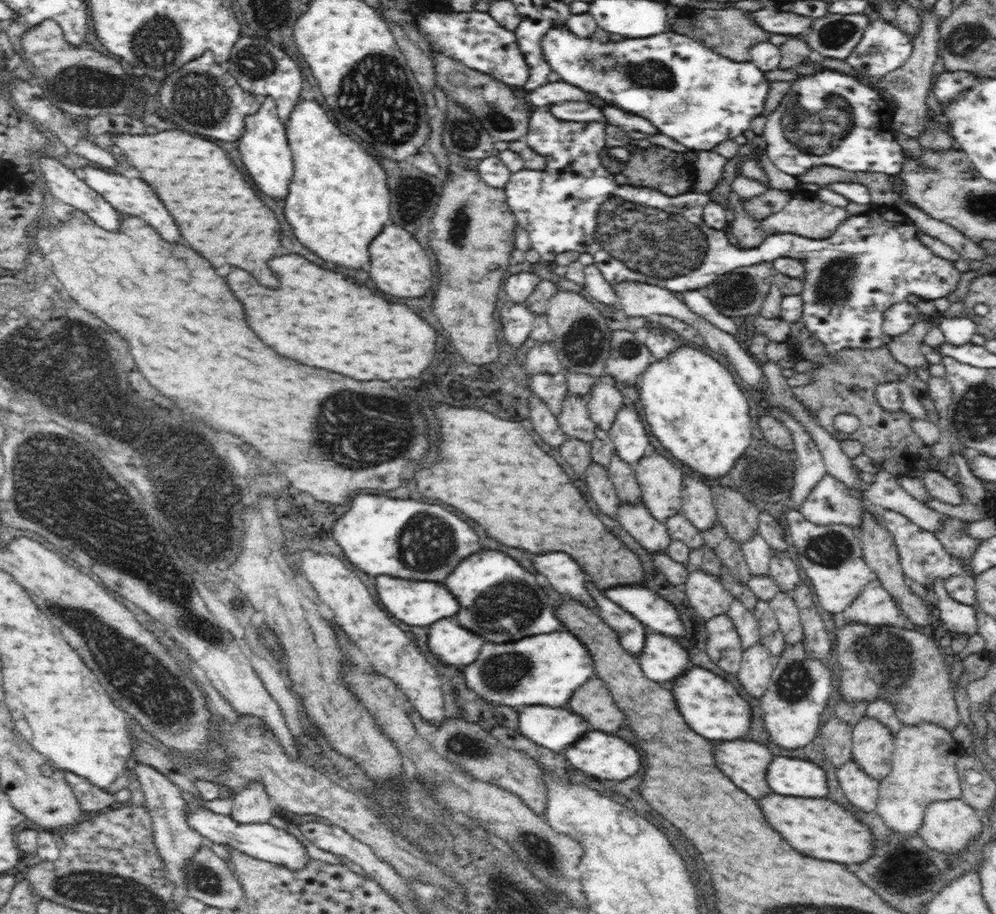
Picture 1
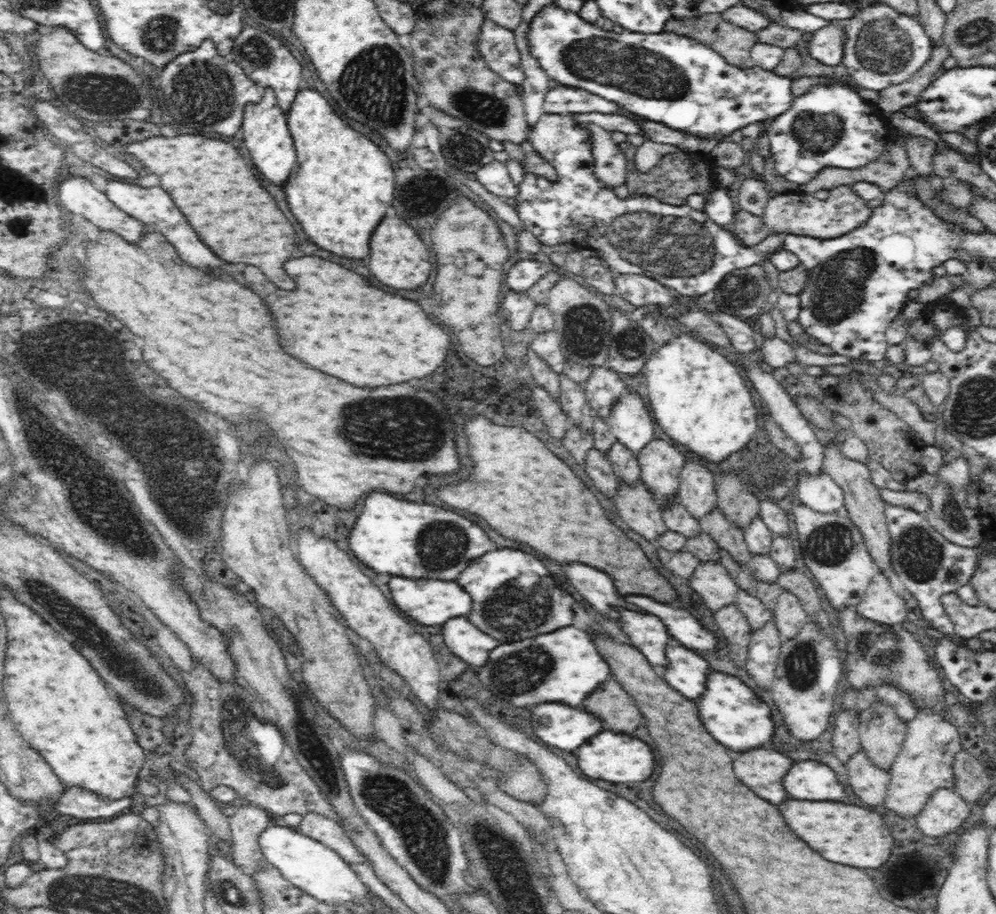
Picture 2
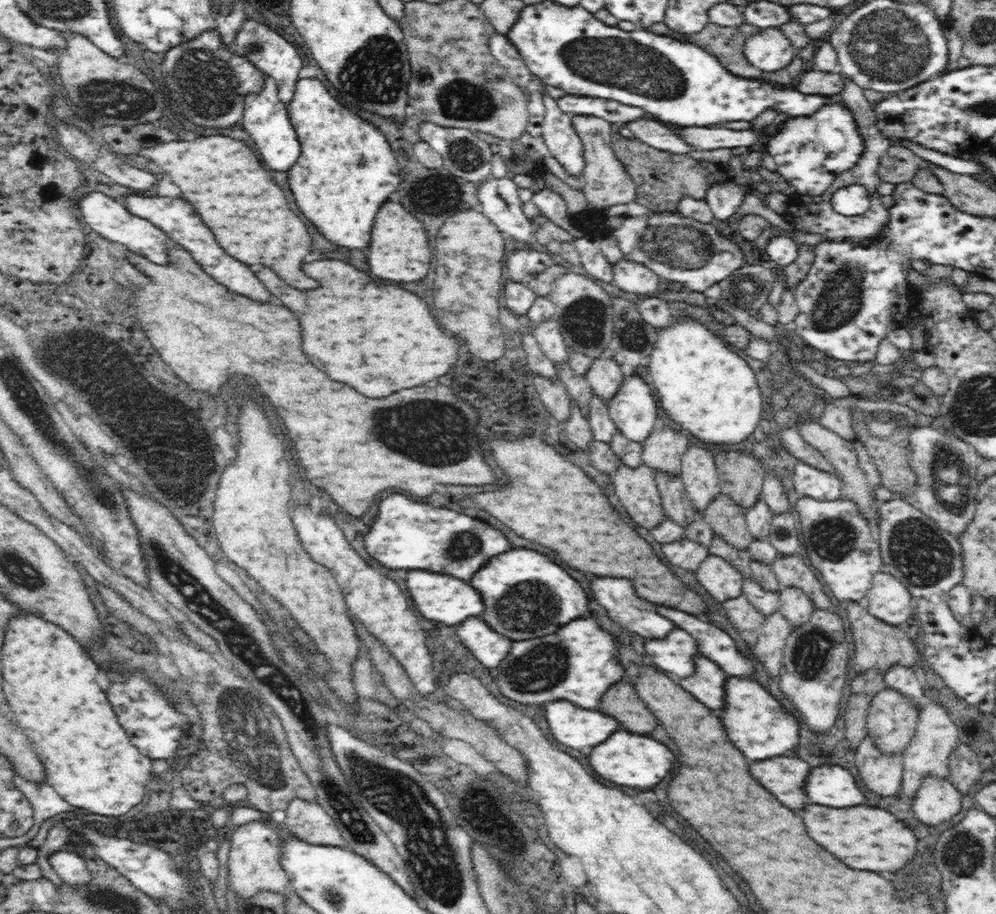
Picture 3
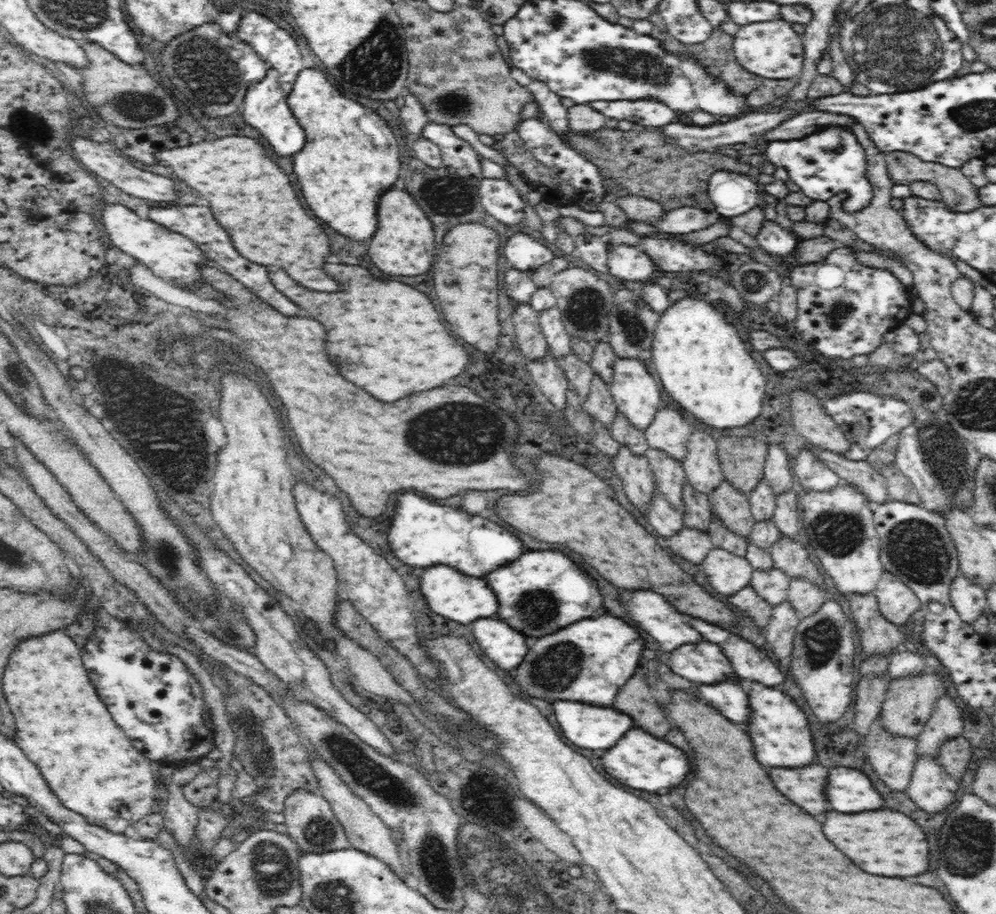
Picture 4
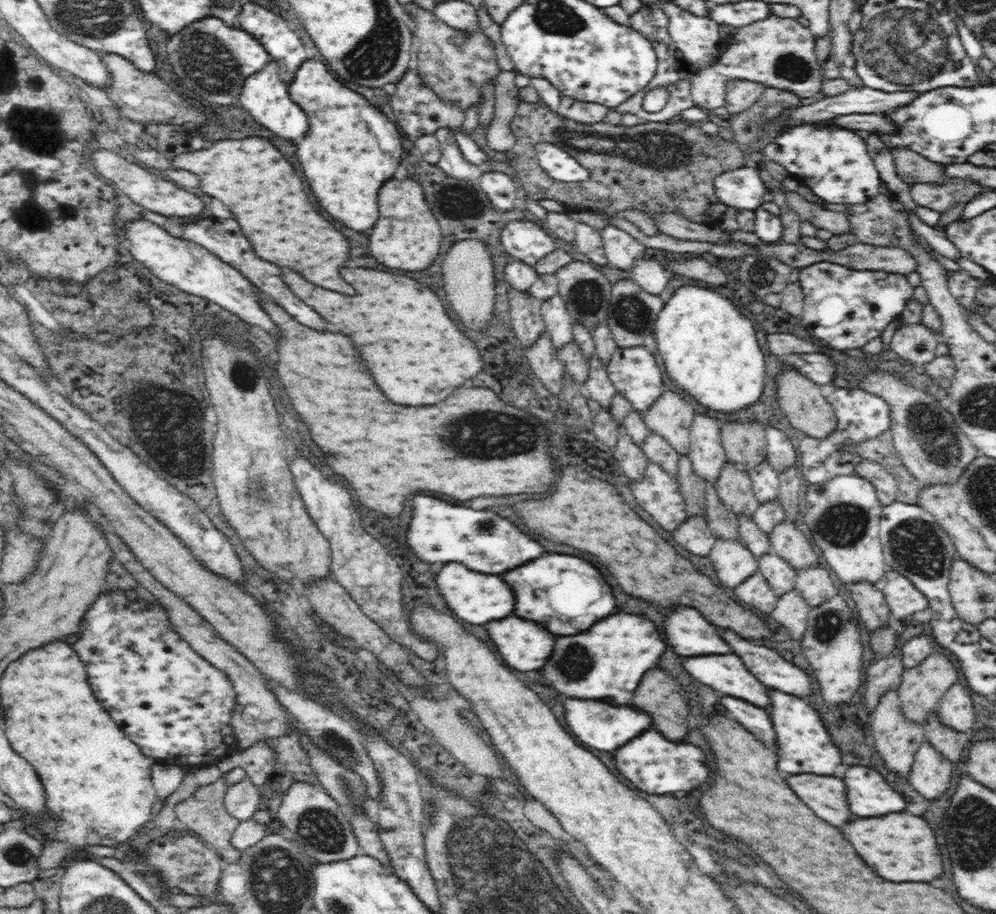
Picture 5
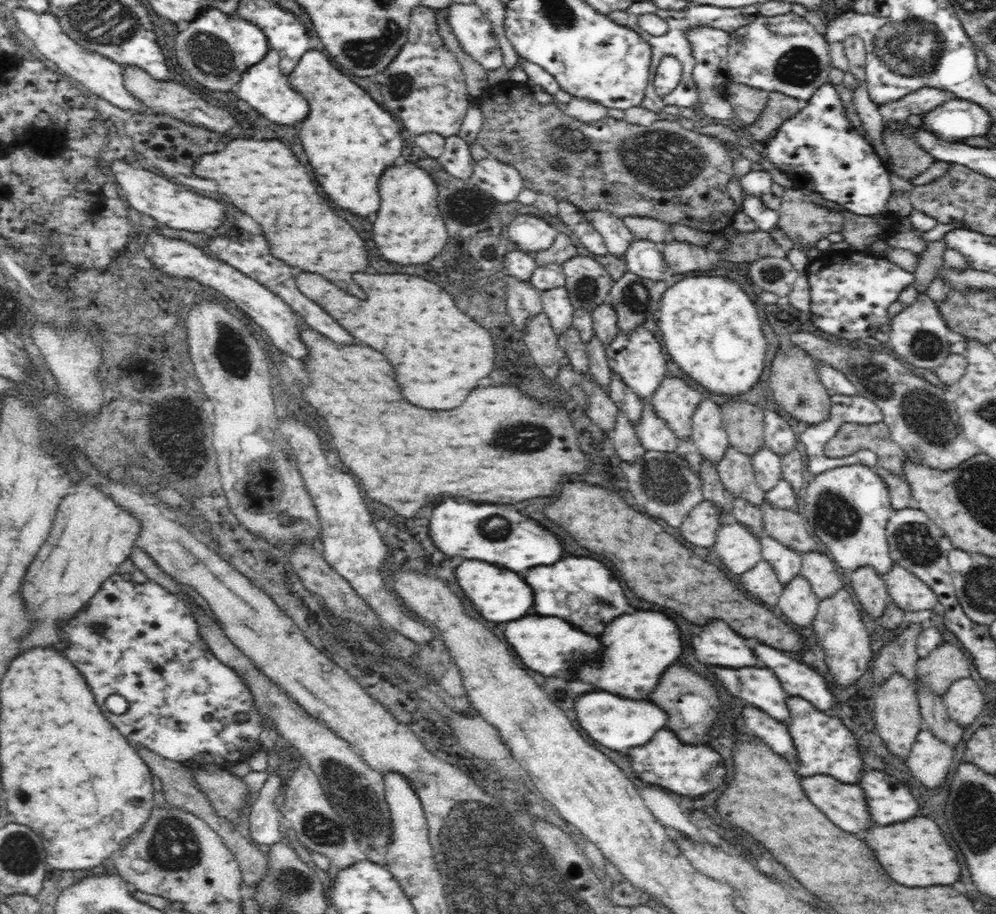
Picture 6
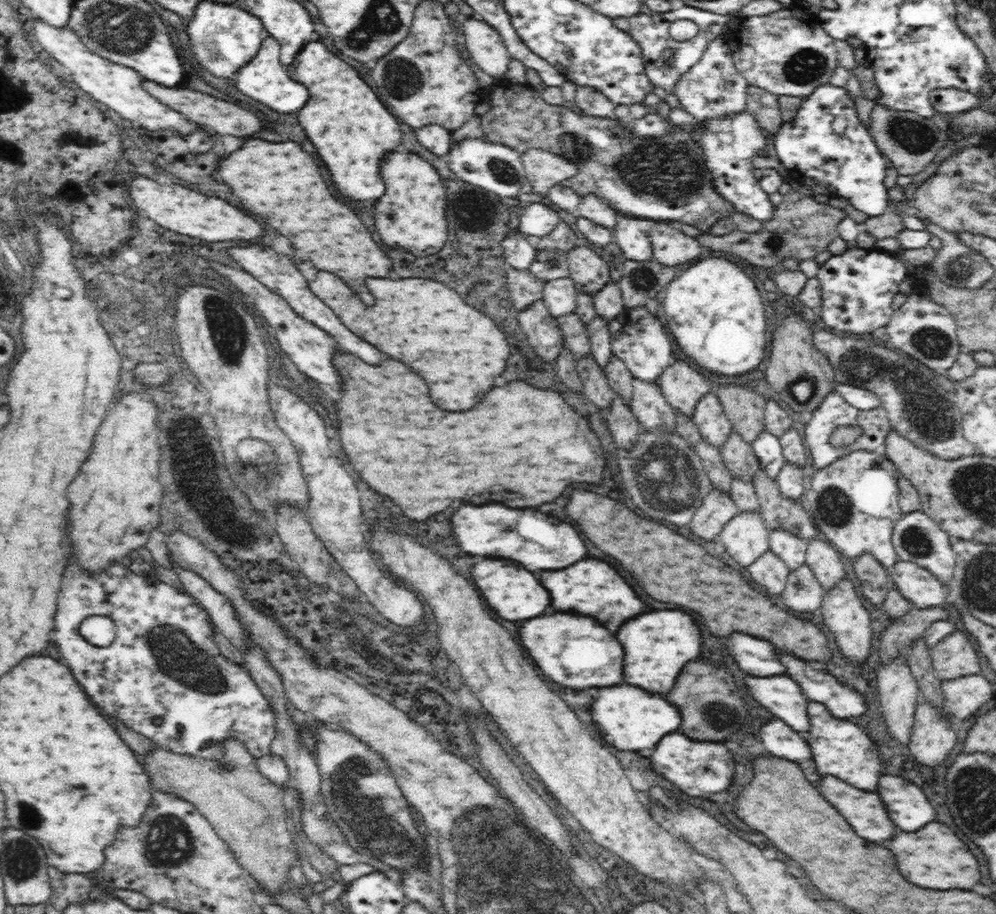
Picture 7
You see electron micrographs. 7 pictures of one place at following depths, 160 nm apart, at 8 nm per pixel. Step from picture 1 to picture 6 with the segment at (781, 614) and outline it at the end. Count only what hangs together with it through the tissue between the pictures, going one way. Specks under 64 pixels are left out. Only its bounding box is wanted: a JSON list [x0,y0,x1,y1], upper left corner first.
[801,552,843,599]

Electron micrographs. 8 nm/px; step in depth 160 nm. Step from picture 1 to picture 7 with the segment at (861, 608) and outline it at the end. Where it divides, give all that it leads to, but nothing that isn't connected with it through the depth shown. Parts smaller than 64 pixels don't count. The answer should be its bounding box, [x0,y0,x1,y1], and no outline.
[887,561,946,608]

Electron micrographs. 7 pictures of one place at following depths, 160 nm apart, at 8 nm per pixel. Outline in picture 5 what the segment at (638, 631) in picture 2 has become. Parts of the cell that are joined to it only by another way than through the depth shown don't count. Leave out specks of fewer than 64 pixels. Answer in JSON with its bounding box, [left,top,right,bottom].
[684,653,771,709]

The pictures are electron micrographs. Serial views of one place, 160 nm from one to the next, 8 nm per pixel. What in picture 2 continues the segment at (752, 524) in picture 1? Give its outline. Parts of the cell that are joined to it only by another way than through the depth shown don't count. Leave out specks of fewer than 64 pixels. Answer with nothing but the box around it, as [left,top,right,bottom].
[715,474,760,529]

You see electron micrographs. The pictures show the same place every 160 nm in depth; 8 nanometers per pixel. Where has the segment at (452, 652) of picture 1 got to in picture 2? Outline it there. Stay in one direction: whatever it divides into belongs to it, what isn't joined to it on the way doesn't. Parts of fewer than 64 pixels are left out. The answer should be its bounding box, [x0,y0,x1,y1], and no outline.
[442,617,498,666]

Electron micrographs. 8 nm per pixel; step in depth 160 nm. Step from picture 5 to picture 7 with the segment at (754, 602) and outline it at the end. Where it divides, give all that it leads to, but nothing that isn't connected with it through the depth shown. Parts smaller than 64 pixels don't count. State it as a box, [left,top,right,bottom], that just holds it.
[746,550,791,596]

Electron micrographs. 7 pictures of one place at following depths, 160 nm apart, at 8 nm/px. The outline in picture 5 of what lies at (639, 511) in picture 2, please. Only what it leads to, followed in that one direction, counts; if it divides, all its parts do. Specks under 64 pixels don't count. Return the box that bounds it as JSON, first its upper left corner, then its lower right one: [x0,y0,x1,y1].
[612,426,649,483]

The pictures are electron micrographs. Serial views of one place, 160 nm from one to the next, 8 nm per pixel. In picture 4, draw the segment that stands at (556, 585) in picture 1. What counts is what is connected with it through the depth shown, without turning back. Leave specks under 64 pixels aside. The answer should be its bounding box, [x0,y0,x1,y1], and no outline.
[622,590,706,652]

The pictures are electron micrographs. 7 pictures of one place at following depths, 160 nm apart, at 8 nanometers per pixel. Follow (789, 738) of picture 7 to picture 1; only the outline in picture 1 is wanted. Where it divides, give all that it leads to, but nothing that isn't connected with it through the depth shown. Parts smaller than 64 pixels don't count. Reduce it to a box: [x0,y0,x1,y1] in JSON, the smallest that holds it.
[614,630,692,686]

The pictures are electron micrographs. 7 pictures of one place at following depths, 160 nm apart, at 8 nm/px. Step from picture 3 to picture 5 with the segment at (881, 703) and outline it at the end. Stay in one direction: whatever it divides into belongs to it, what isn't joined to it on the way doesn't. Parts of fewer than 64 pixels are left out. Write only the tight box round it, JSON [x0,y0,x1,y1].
[897,653,961,724]

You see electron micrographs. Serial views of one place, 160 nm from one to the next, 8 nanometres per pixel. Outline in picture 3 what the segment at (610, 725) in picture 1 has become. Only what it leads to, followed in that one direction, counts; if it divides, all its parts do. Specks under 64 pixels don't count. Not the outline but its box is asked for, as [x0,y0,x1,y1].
[598,680,659,734]

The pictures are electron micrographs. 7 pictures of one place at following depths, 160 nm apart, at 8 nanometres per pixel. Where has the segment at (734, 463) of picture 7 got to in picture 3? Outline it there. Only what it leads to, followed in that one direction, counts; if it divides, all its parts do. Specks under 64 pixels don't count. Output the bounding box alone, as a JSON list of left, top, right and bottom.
[702,494,754,550]

